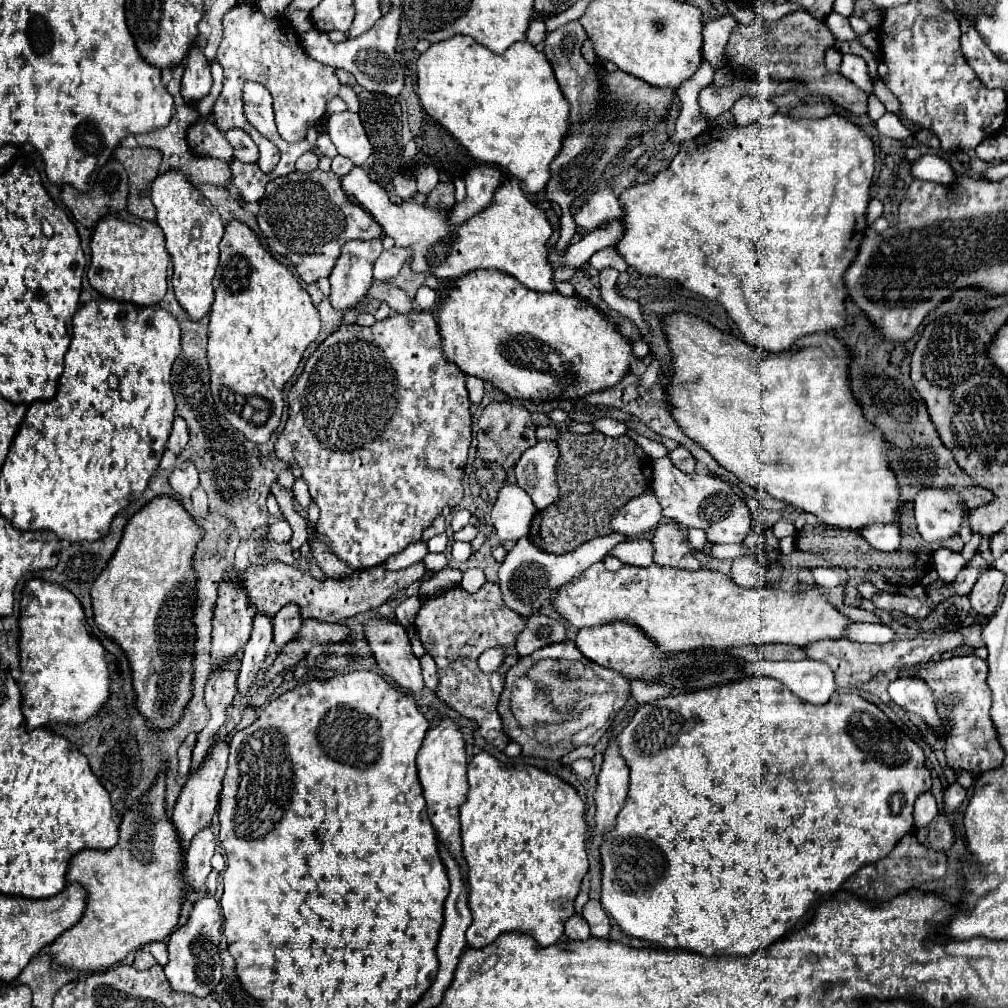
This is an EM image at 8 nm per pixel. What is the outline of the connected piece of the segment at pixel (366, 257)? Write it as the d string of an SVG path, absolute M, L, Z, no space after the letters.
M351 240L343 246L341 256L329 276L331 306L339 312L353 308L365 298L373 282L373 264L383 250L381 240Z

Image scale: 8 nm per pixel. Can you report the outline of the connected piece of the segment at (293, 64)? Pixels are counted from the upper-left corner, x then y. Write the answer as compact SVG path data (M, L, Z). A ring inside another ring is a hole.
M237 4L223 18L223 42L217 50L217 62L225 70L225 86L213 106L213 122L221 132L231 128L245 130L259 146L257 166L263 172L271 172L279 162L279 150L265 136L261 136L243 116L243 84L253 80L261 82L273 96L275 122L285 142L299 142L305 138L309 122L319 122L325 116L325 104L337 96L341 82L337 82L335 68L325 66L301 50L299 38L287 18L265 18L255 4Z

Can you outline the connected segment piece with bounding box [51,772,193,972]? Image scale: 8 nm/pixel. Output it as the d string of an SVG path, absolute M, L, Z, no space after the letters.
M165 772L155 778L153 786L141 796L137 808L125 810L119 826L119 842L111 850L83 850L71 858L67 882L79 882L85 886L89 900L81 922L63 932L51 944L51 956L55 958L57 966L85 972L107 970L109 966L119 964L131 950L159 942L171 934L179 922L183 898L193 888L185 882L185 858L181 858L181 846L177 846L177 830L173 830L173 822L169 822L165 810Z

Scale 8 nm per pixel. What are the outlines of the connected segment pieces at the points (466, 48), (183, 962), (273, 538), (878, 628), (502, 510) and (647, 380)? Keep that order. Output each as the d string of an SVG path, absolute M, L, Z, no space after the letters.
M453 36L453 38L445 40L445 42L431 44L431 46L419 56L419 60L417 60L417 78L419 78L419 80L417 80L417 84L419 84L417 92L419 92L419 98L421 98L421 104L423 104L425 112L427 112L431 118L435 118L441 126L445 126L445 128L469 150L469 154L471 154L473 158L477 158L477 160L481 160L481 162L487 162L487 164L497 164L497 166L509 170L513 176L517 176L517 178L521 180L521 188L523 188L525 194L537 194L539 190L543 190L543 188L547 186L547 182L549 182L549 178L551 178L551 168L549 168L549 166L551 166L553 158L561 152L563 138L565 138L567 132L569 132L569 102L567 102L567 98L563 96L563 92L561 92L561 88L559 88L559 84L557 84L557 80L555 80L553 68L551 68L549 60L545 58L543 52L539 52L533 44L529 44L529 42L525 40L525 42L513 44L513 46L507 48L503 54L493 54L493 52L489 52L485 46L477 44L477 42L475 42L473 38L469 38L469 36Z
M213 894L197 900L193 912L185 926L177 928L169 940L169 962L165 966L165 976L171 982L171 988L177 992L189 992L195 996L207 996L221 980L221 958L219 958L219 942L221 942L221 908Z
M283 520L283 522L277 522L277 524L273 524L273 526L269 528L267 540L269 540L271 544L285 544L285 542L289 542L291 534L293 534L291 526Z
M857 622L857 624L847 626L847 632L843 638L851 640L851 642L889 642L889 640L893 640L893 636L895 634L889 626Z
M503 482L499 490L499 498L491 510L493 526L501 542L519 540L529 534L531 520L535 518L537 508L533 506L529 494L521 490L517 484Z
M653 358L653 360L649 362L645 374L641 376L641 386L651 388L655 382L659 382L659 378L661 378L661 370L659 370L659 368L661 368L661 362L659 362L657 358Z

